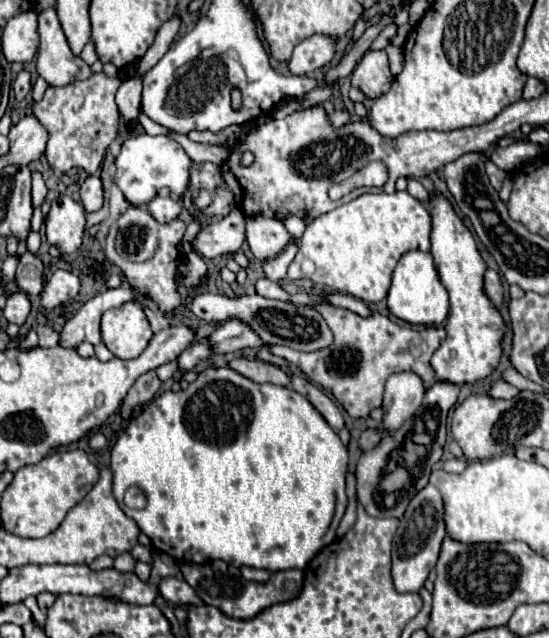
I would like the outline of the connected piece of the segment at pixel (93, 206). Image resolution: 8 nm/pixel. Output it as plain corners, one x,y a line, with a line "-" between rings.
92,174
82,182
80,200
86,212
96,212
102,208
102,182
98,174

